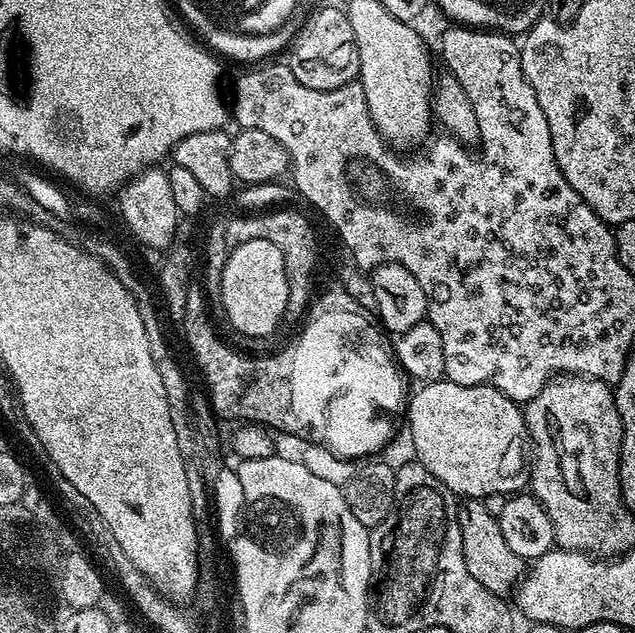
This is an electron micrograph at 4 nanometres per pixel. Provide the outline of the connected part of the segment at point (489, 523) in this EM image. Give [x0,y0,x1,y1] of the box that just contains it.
[457,498,525,597]

